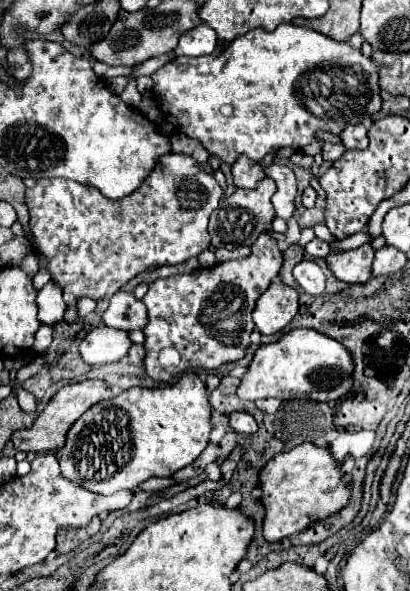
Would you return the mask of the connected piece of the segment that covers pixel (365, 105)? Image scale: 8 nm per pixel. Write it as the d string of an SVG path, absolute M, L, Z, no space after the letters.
M280 23L274 31L252 29L250 33L232 39L228 45L218 45L216 51L214 51L212 61L210 61L210 55L204 55L204 57L174 57L172 61L162 65L152 75L152 81L154 81L152 95L154 95L156 103L158 103L158 109L162 105L162 115L166 117L166 121L172 123L174 127L178 127L180 133L198 139L208 149L210 155L218 155L228 165L232 165L240 153L246 153L252 161L262 161L262 157L266 153L270 153L274 147L292 147L294 151L300 151L308 143L314 143L314 133L316 131L326 129L326 131L332 131L334 135L340 135L346 125L362 123L364 119L372 119L372 115L378 113L380 107L382 107L378 71L376 71L376 63L372 59L366 59L362 55L362 51L354 49L348 41L334 41L330 37L324 37L318 31L312 31L312 29L306 29L306 27L296 27L292 23Z

